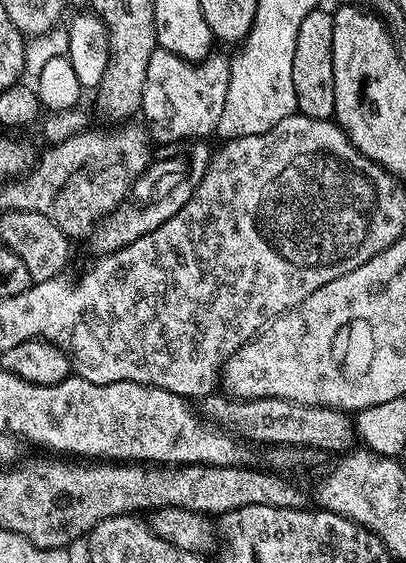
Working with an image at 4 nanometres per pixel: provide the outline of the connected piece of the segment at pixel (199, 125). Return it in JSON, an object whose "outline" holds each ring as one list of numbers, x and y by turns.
{"outline":[[160,46,149,55,140,115,143,117,149,112,153,104,161,108,161,119,152,122,152,125,165,124,165,128,169,128,169,132,161,132,161,142,189,140,192,136,216,133,229,85,229,60,217,55,210,55,200,62,186,62]]}

